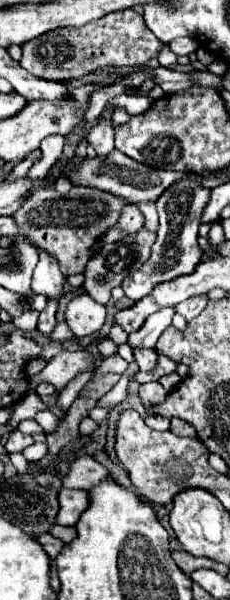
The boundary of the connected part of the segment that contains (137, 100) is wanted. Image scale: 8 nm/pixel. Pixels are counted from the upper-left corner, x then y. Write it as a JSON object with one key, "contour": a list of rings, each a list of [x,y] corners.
{"contour":[[[120,95],[120,97],[112,99],[112,101],[108,101],[108,105],[112,105],[112,109],[124,107],[130,115],[138,115],[138,113],[146,111],[152,103],[154,103],[154,99],[150,99],[150,97],[138,97],[138,95]]]}

